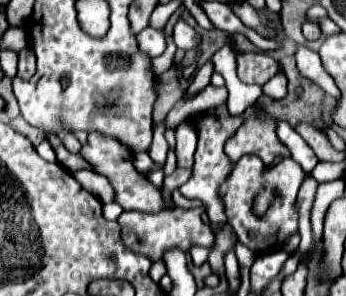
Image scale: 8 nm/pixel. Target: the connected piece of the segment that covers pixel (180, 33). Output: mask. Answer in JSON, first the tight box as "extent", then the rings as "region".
{"extent":[173,20,199,50],"region":[[[179,20],[175,24],[175,30],[173,30],[173,42],[177,48],[181,50],[187,50],[187,48],[197,48],[199,44],[199,34],[185,22],[185,20]]]}

